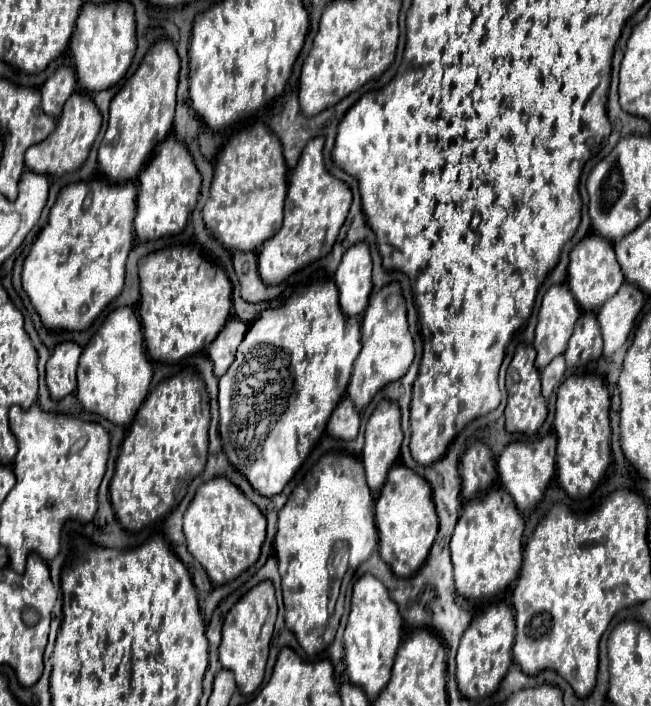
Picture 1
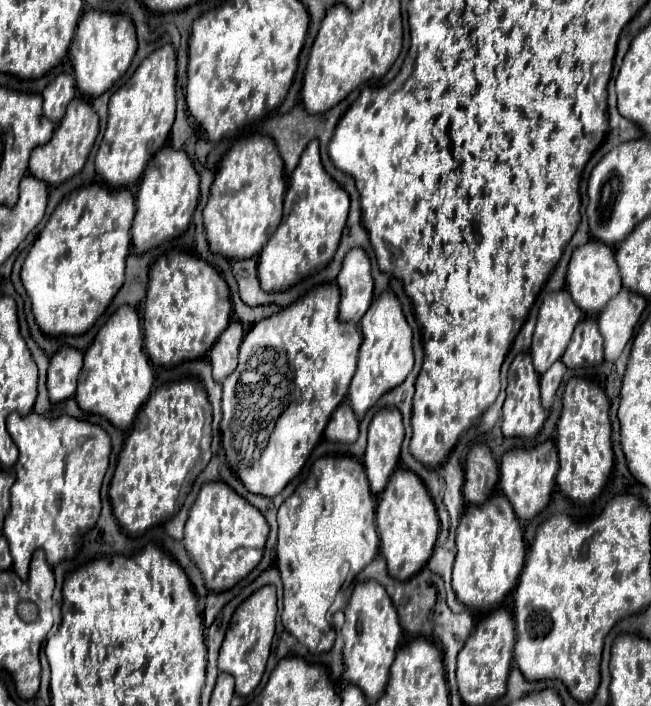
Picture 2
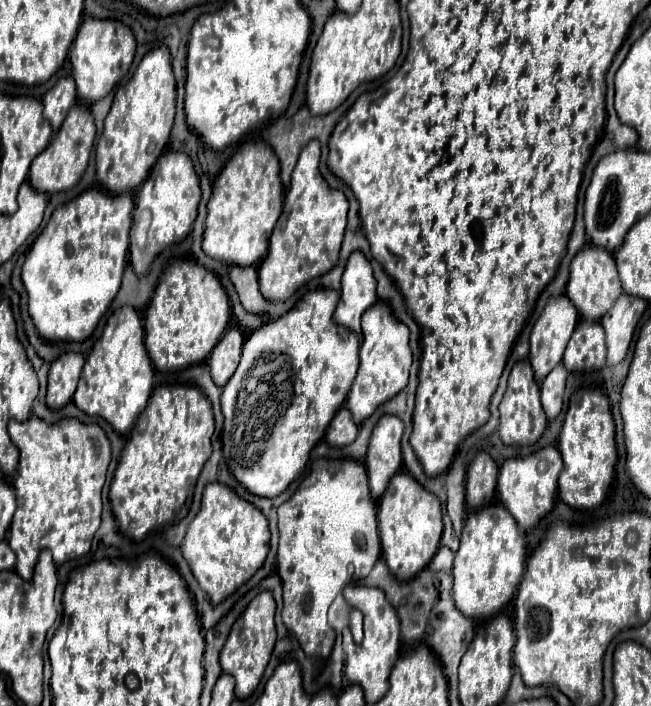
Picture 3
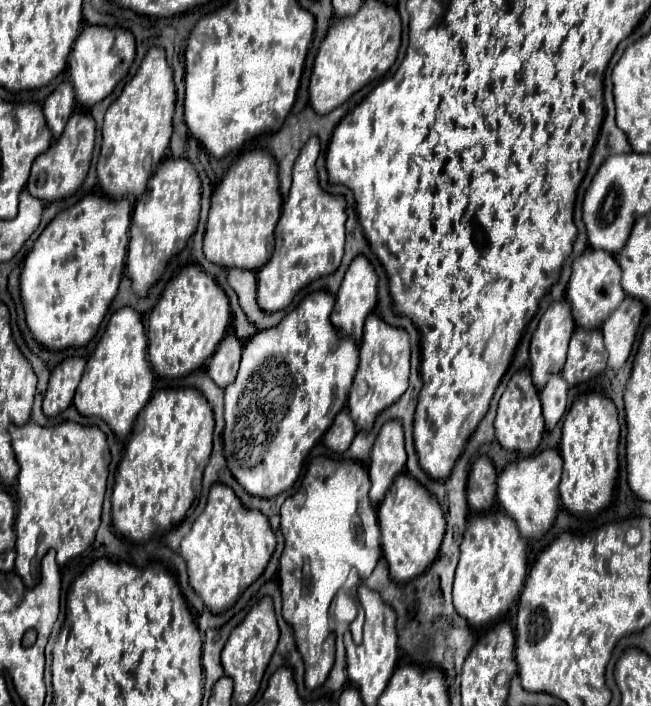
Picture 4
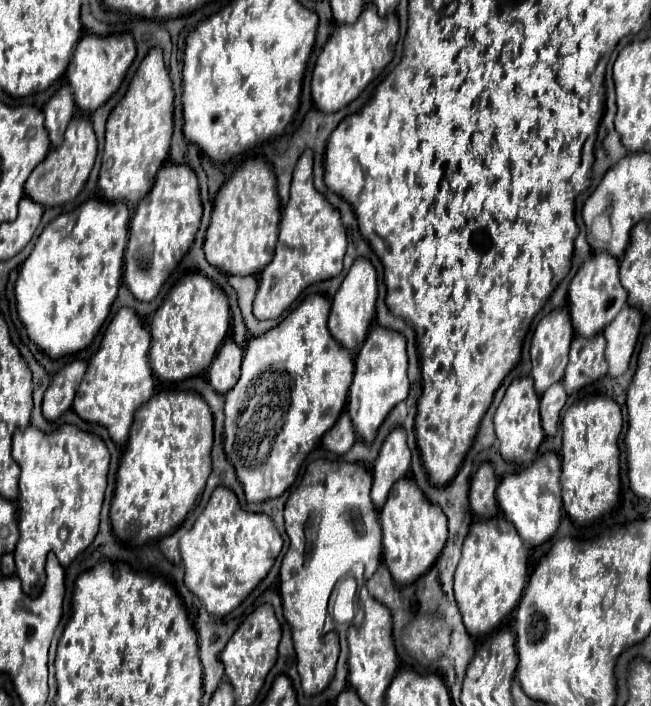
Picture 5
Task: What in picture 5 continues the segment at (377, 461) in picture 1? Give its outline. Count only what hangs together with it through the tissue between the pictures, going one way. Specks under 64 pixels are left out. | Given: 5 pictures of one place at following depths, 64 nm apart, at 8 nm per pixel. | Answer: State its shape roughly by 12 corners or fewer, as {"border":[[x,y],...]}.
{"border":[[404,428],[386,438],[372,470],[372,502],[384,506],[406,476],[410,448]]}

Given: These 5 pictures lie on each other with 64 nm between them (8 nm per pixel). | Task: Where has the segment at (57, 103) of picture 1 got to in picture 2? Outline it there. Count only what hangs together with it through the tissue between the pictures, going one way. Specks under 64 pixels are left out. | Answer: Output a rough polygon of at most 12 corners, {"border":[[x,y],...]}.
{"border":[[58,74],[42,92],[44,116],[60,124],[76,96],[74,78]]}

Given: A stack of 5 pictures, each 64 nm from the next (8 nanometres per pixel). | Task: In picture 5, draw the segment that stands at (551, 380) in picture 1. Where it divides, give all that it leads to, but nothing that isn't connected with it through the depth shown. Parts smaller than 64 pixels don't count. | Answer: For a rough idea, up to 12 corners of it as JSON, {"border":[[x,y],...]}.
{"border":[[562,382],[552,384],[540,398],[542,428],[554,438],[560,410],[566,404]]}

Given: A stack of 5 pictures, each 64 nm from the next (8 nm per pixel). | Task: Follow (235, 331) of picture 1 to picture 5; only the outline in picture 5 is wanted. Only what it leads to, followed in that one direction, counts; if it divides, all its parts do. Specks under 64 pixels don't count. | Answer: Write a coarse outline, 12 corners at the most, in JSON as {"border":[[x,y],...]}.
{"border":[[226,340],[208,368],[208,382],[226,394],[240,378],[242,348]]}

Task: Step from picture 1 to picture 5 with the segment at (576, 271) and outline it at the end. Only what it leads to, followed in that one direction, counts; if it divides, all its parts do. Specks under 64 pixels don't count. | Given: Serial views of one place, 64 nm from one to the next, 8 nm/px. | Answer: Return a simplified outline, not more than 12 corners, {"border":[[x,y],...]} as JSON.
{"border":[[592,252],[570,282],[574,332],[600,334],[624,306],[618,260]]}

